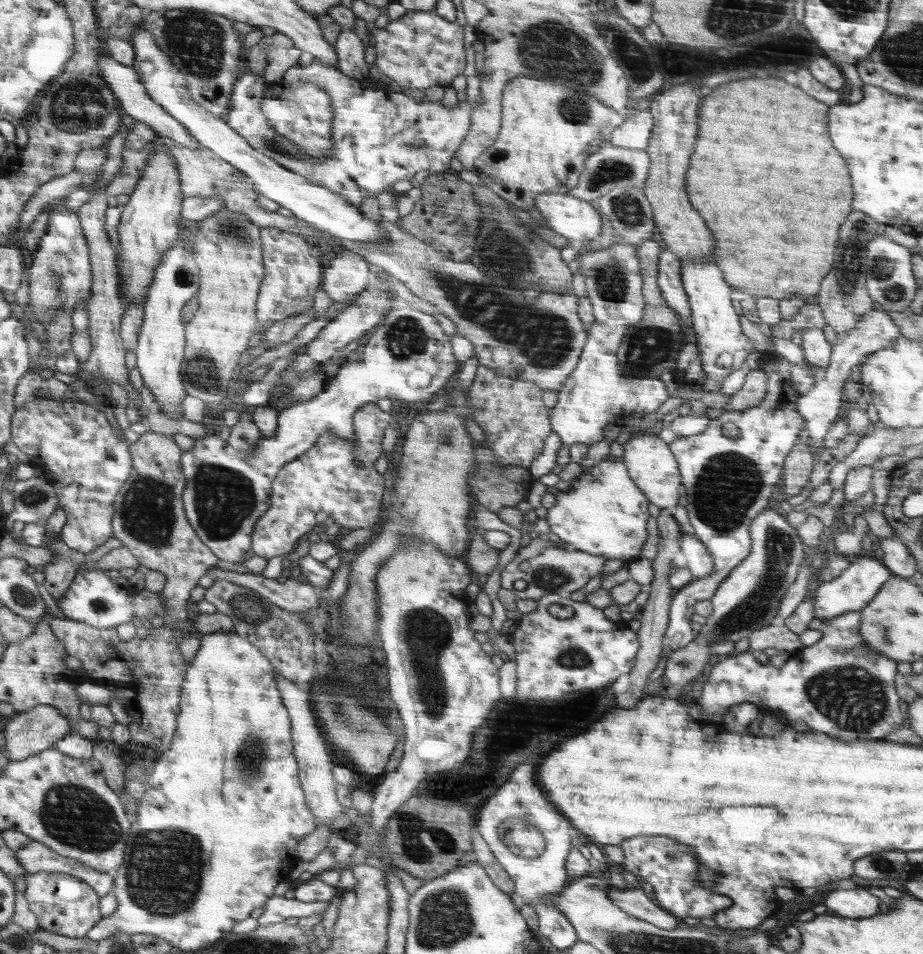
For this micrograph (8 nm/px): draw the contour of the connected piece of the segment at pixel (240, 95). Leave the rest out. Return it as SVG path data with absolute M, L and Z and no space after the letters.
M312 61L308 66L298 66L294 64L282 74L280 84L296 83L298 81L308 81L324 89L330 99L332 99L334 110L334 124L332 130L332 140L334 142L334 152L328 158L312 158L308 156L302 148L292 144L292 140L280 136L278 132L269 126L266 121L265 113L262 112L262 99L264 99L264 90L269 83L263 75L259 76L254 71L248 69L243 73L242 78L238 80L234 88L233 106L230 109L230 116L226 118L236 132L241 133L248 143L257 149L258 152L265 153L266 156L278 161L278 164L285 166L287 169L300 173L310 182L324 185L344 195L354 206L361 206L362 200L367 197L376 197L380 191L390 188L398 180L408 180L414 178L416 172L426 170L430 174L450 172L451 159L457 154L458 147L462 139L466 137L468 127L470 127L470 113L472 105L465 100L459 102L454 108L446 108L441 101L423 99L419 100L412 95L412 92L401 91L394 92L386 88L376 88L370 78L366 82L360 82L358 78L350 78L345 73L336 68L330 68L322 62Z

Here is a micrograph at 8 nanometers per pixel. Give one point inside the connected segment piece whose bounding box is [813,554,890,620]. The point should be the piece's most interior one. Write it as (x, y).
(854, 589)

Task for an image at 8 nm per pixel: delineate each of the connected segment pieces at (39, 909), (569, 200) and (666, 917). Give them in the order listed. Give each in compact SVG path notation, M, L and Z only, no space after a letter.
M40 872L26 878L25 896L44 930L71 938L85 938L105 917L101 911L102 896L94 886L66 873Z
M544 192L534 200L533 206L544 216L544 223L550 229L575 244L597 240L602 232L602 216L589 201L570 194Z
M637 885L624 890L609 886L608 891L610 899L614 900L614 903L618 904L618 907L629 913L630 916L650 921L650 923L666 930L674 930L678 926L680 918L648 898L646 892Z

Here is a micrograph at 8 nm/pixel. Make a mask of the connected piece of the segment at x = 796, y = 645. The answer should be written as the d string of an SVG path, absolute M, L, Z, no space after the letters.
M774 624L766 628L754 631L750 635L748 650L764 650L765 648L777 648L782 651L798 654L805 646L794 632L790 632L783 624Z

